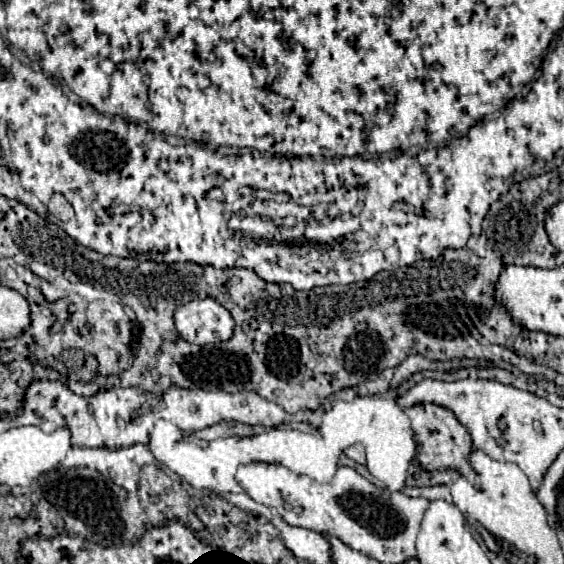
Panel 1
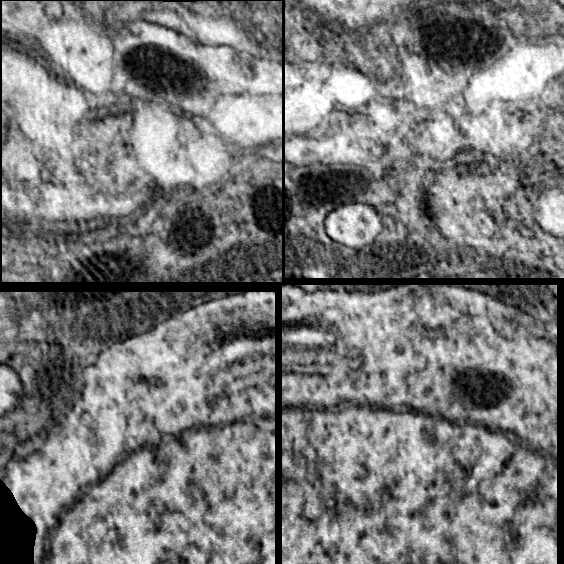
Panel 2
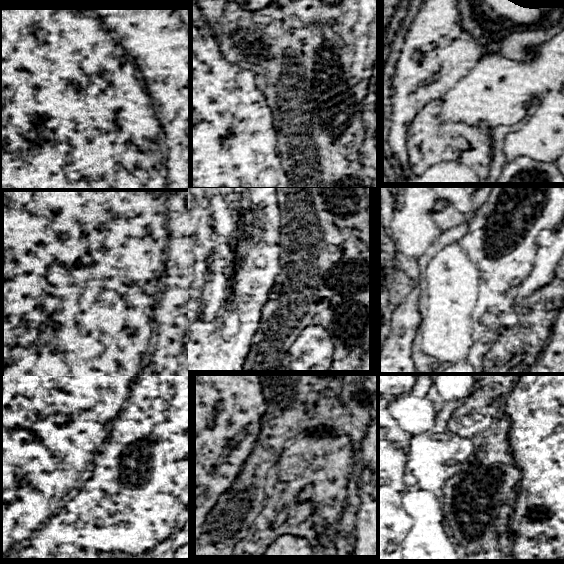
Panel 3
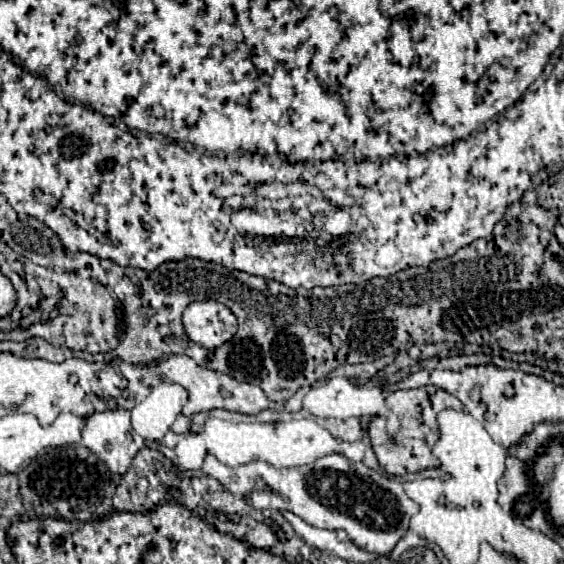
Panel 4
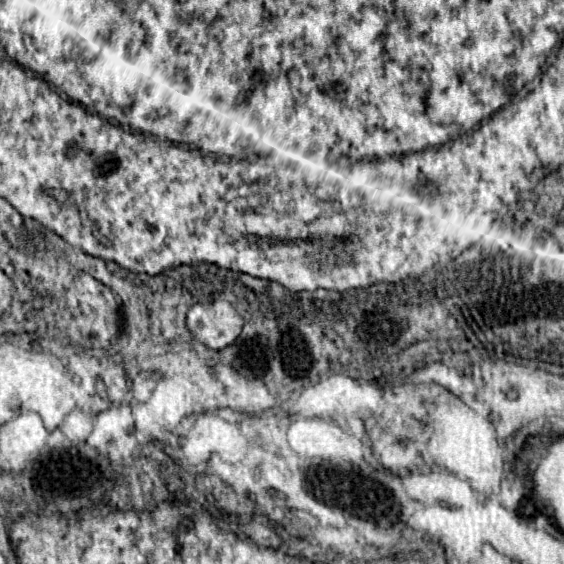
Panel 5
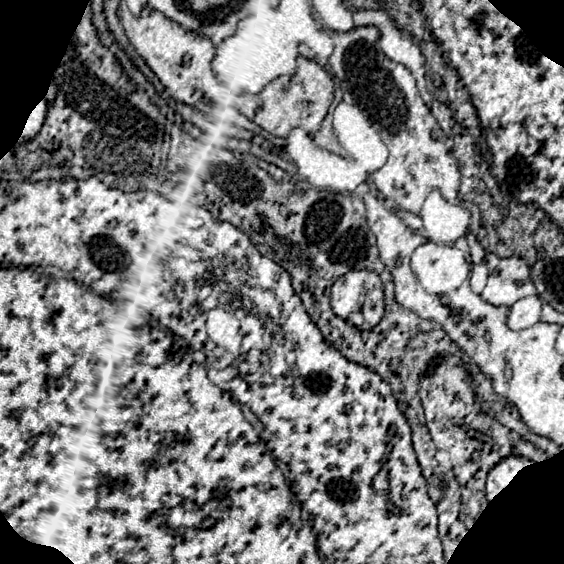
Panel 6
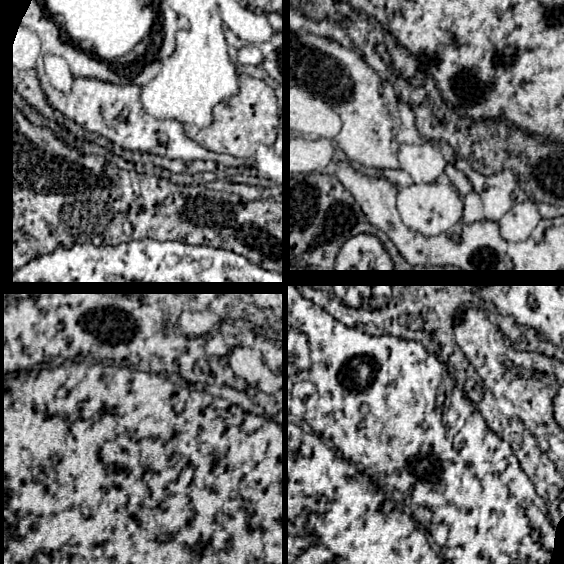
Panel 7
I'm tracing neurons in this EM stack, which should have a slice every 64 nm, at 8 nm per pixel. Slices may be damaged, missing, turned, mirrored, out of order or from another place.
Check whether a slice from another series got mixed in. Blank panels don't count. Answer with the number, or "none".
none

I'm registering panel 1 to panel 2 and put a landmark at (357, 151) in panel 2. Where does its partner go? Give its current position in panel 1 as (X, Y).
(192, 396)

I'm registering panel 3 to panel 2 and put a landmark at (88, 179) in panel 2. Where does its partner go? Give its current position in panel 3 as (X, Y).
(433, 107)

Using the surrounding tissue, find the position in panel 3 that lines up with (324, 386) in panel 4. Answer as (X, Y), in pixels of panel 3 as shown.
(394, 243)

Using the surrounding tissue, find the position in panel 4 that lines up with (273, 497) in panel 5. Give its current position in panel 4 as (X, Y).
(269, 495)

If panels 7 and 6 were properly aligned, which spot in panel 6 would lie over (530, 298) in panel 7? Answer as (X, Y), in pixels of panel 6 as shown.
(505, 376)

